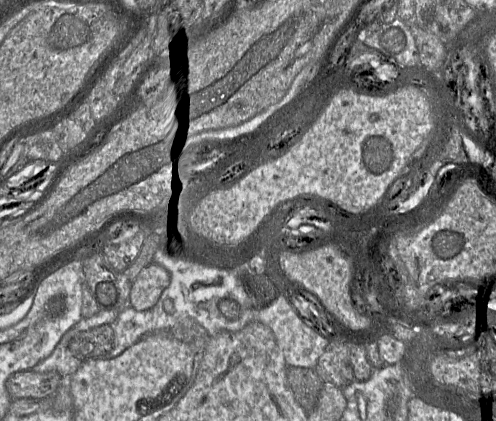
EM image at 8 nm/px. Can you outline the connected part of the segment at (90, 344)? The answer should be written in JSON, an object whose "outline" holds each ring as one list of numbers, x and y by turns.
{"outline":[[103,324,78,333,69,343,72,355,81,362,102,358,114,347,114,330,111,324]]}

